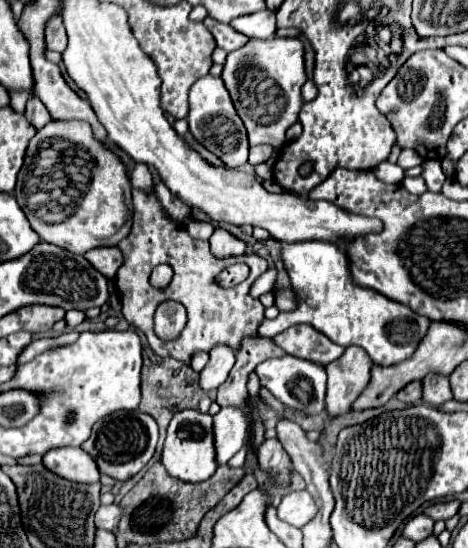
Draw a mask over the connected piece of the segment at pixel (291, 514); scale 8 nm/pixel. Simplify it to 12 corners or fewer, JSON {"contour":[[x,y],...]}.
{"contour":[[306,490],[286,494],[278,518],[296,528],[308,524],[318,506]]}

